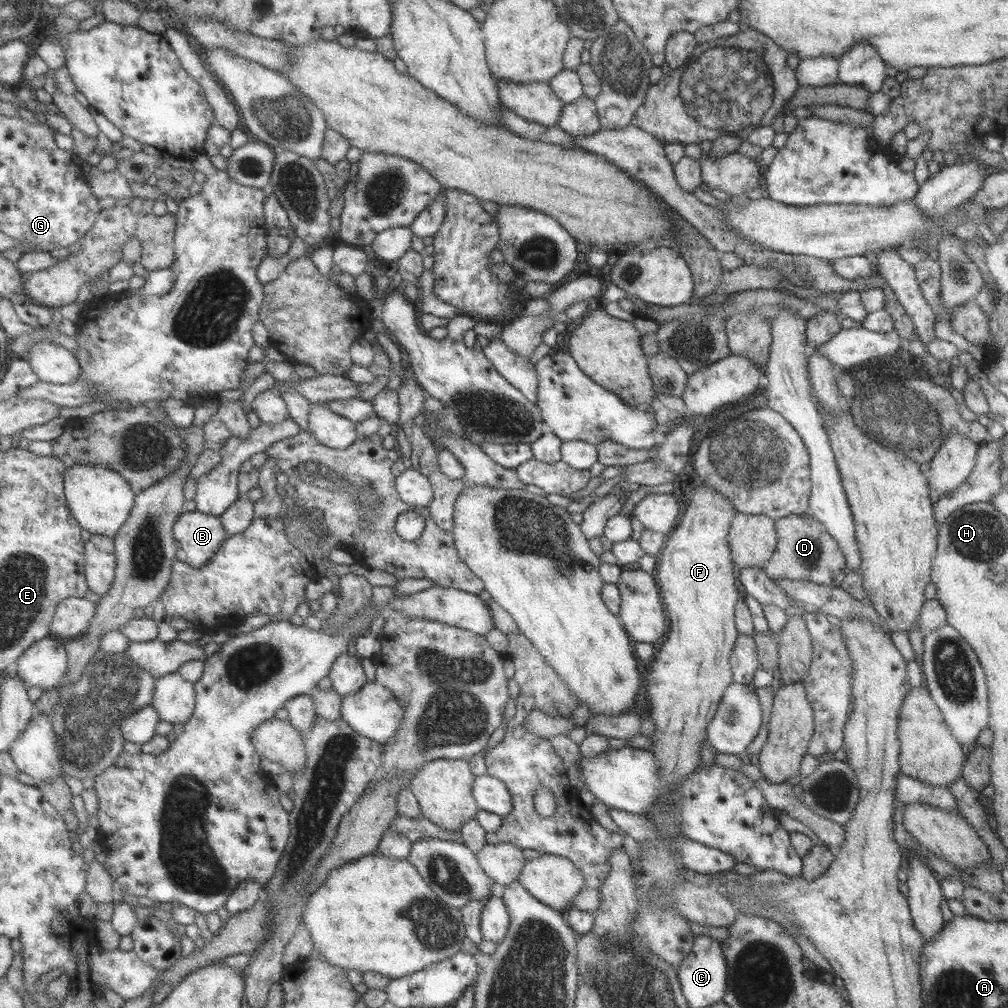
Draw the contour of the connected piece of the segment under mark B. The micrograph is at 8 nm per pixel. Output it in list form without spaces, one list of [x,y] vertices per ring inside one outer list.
[[[197,510],[184,511],[174,534],[178,541],[178,560],[195,569],[210,563],[229,538],[221,516]]]

